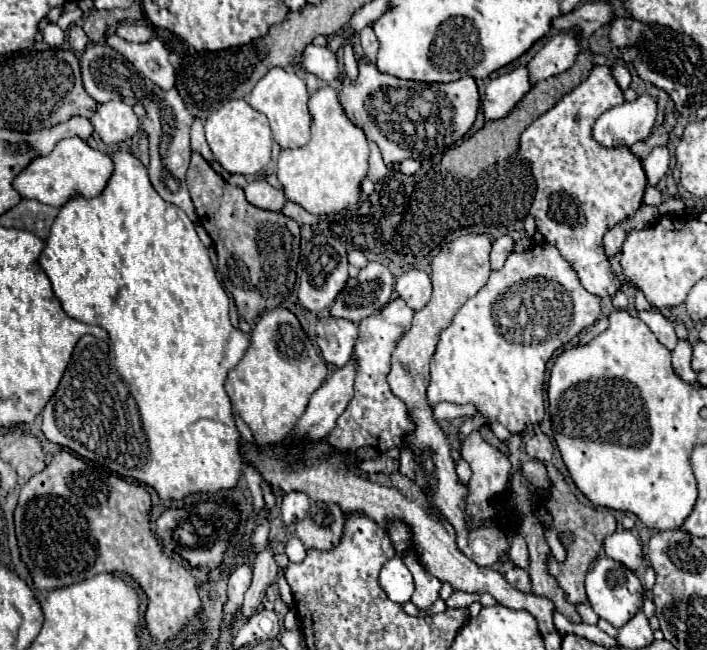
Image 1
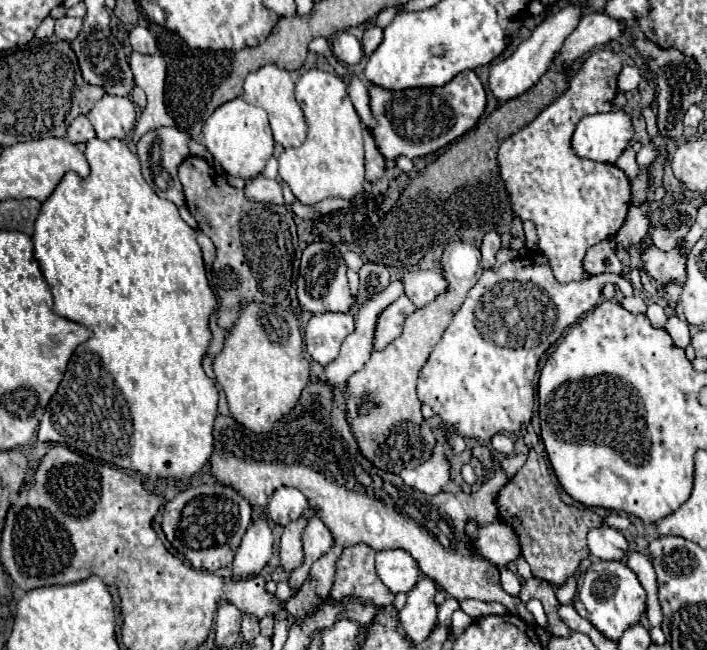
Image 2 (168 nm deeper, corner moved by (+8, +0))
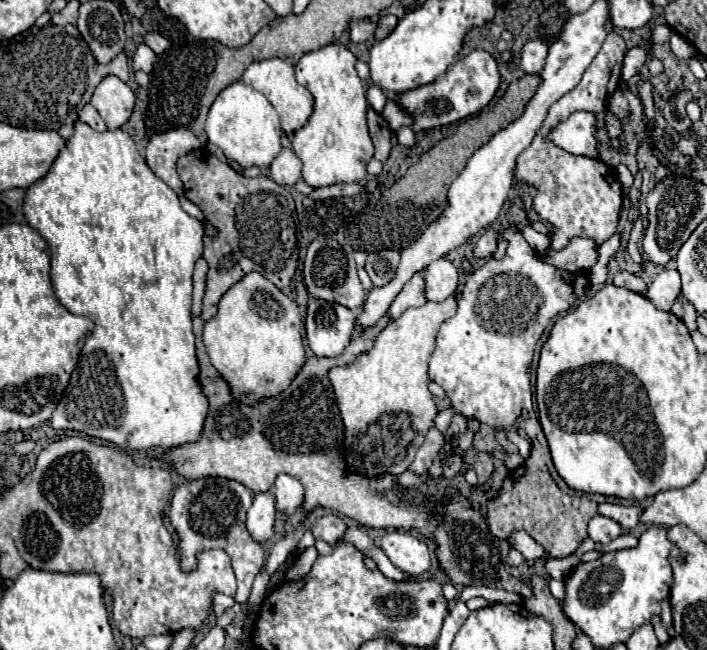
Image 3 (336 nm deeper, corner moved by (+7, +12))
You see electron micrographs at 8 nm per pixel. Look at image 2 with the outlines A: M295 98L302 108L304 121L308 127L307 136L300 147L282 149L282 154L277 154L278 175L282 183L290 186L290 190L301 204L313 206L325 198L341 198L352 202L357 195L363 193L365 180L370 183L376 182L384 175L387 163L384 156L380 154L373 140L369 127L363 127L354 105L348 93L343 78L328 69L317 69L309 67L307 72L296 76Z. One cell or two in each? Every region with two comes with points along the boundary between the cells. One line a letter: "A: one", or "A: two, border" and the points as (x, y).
A: two, border (363, 127), (362, 142), (364, 147), (365, 179)

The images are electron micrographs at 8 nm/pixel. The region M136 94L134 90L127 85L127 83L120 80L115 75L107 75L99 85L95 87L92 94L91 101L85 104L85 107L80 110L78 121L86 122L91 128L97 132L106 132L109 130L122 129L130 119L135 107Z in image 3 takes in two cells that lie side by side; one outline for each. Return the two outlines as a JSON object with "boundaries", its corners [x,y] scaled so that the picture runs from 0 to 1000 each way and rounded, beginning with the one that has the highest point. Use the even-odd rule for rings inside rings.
{"boundaries":[[[[151,115],[134,134],[127,160],[149,183],[151,198],[173,198],[191,165],[192,145],[163,115]]],[[[127,158],[120,160],[120,165],[113,169],[109,185],[122,188],[129,197],[137,200],[137,203],[151,202],[149,183],[140,177],[140,172],[137,172],[136,166]]]]}

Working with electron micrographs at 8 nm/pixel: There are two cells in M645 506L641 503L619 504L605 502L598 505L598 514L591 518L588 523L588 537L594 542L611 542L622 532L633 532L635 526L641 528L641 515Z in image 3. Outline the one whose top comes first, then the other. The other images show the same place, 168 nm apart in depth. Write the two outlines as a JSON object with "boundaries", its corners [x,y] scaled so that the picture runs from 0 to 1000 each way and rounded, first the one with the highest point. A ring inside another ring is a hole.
{"boundaries":[[[[856,772],[846,777],[846,789],[850,794],[864,797],[870,800],[873,806],[880,809],[881,818],[895,818],[898,809],[907,812],[909,805],[907,803],[907,792],[911,789],[912,778],[907,774],[884,774],[876,775]]],[[[844,791],[832,805],[832,826],[836,826],[840,834],[857,835],[864,834],[868,828],[878,823],[881,818],[880,809],[873,806],[870,800]]]]}

